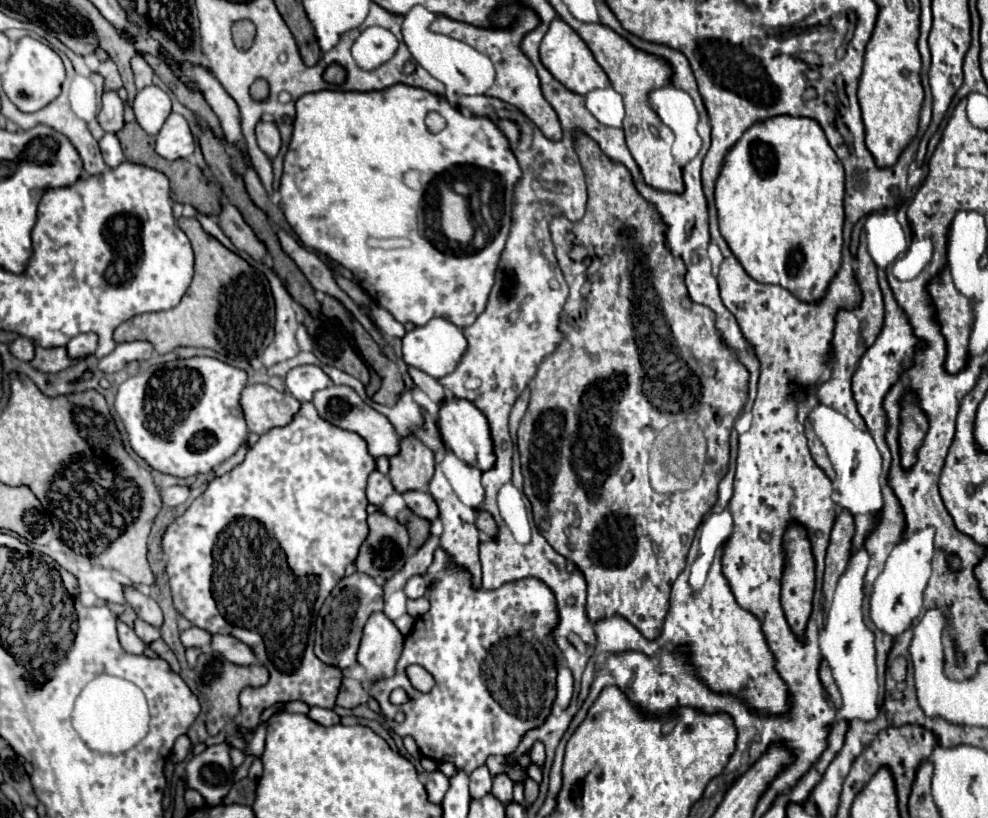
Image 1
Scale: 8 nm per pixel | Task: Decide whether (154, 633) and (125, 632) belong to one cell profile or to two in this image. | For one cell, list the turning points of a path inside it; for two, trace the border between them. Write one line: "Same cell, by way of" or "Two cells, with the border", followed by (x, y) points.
Two cells, with the border (133, 628), (136, 631), (136, 634), (142, 639), (142, 642), (145, 642), (148, 645)

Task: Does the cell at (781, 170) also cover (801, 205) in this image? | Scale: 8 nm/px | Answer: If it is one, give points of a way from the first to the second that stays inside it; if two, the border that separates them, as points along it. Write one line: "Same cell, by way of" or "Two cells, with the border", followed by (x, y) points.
Same cell, by way of (796, 187)

